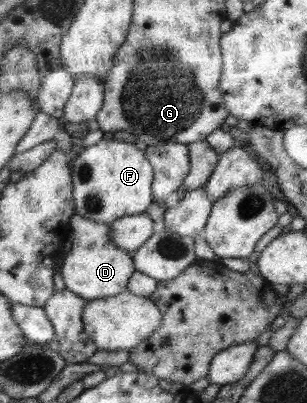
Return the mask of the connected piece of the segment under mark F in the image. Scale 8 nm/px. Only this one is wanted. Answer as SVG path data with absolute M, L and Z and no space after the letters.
M105 137L98 143L84 148L71 165L71 179L75 212L82 218L94 222L110 224L125 215L144 213L153 202L151 193L152 165L146 158L145 152L138 149L134 142L128 142L128 140L112 140L112 138Z

